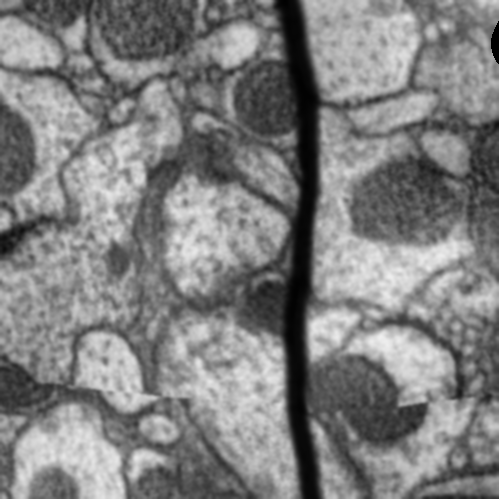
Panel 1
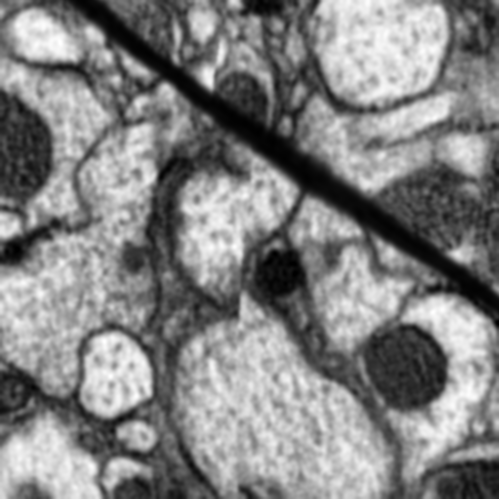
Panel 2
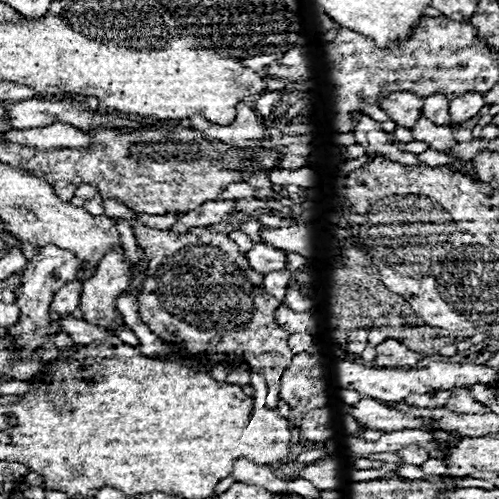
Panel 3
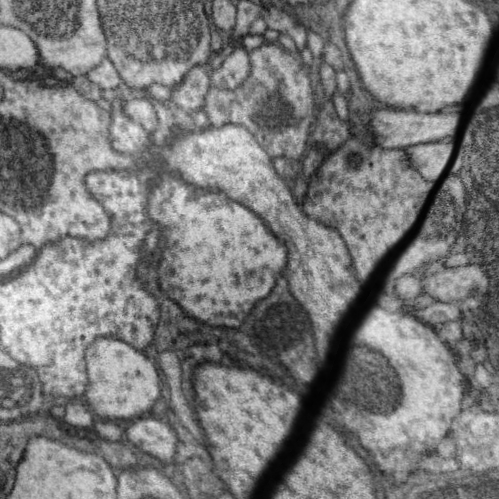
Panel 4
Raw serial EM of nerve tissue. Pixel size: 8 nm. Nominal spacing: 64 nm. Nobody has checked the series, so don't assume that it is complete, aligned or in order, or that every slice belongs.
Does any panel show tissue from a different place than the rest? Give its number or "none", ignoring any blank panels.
3

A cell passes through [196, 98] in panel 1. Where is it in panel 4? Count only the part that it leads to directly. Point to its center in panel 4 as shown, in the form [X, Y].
[190, 97]

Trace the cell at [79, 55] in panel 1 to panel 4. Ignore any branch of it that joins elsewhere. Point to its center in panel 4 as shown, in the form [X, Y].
[106, 77]

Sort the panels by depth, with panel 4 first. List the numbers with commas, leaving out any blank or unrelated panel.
4, 2, 1

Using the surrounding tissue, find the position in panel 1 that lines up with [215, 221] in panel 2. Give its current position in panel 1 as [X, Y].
[201, 227]

